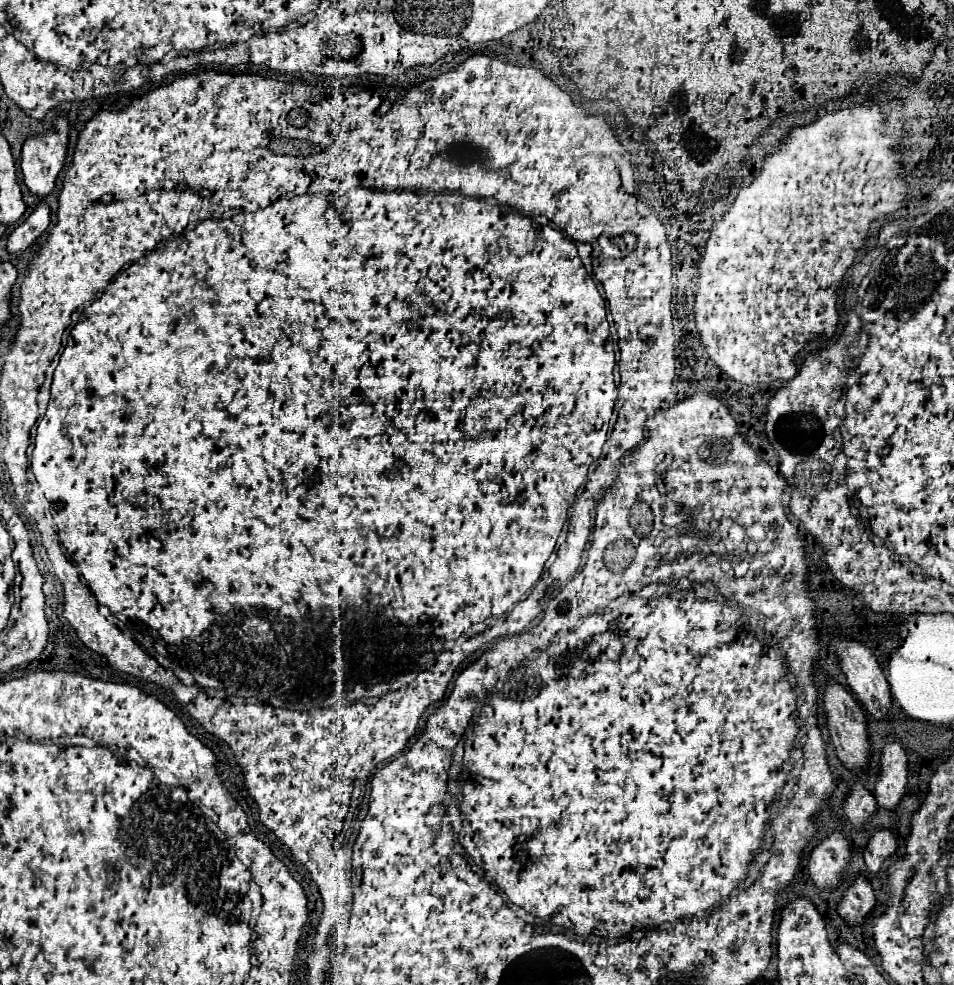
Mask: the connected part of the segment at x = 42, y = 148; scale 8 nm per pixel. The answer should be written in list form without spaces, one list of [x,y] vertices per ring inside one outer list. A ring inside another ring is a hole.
[[[58,116],[52,132],[38,138],[26,138],[22,146],[22,180],[28,190],[40,198],[54,192],[56,178],[66,160],[68,130],[68,120]]]

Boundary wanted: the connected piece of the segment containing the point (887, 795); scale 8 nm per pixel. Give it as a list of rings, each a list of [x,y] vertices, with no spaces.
[[[888,742],[882,752],[882,770],[876,780],[878,806],[892,812],[898,810],[902,796],[906,794],[908,782],[908,756],[898,742]]]

